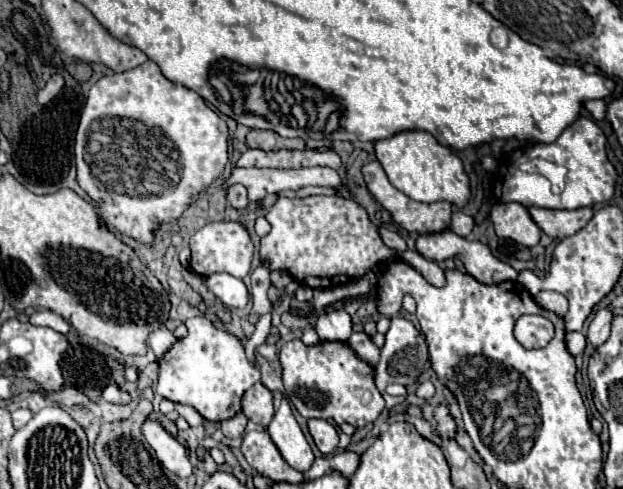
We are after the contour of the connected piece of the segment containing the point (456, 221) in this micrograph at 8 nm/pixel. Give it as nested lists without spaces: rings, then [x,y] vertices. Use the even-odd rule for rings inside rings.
[[[456,210],[456,212],[452,214],[452,232],[460,234],[460,236],[468,236],[468,234],[472,232],[472,228],[474,228],[472,216],[464,214],[462,210]]]

